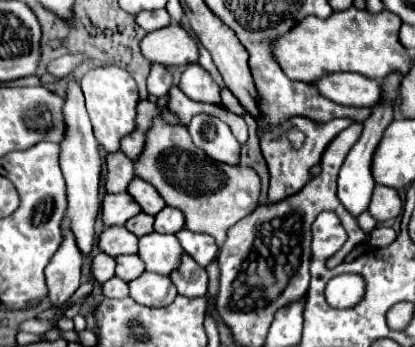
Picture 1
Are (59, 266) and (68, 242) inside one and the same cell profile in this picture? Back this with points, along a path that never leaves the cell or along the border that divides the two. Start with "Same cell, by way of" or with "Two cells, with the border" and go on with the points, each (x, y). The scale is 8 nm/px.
Same cell, by way of (68, 254)

